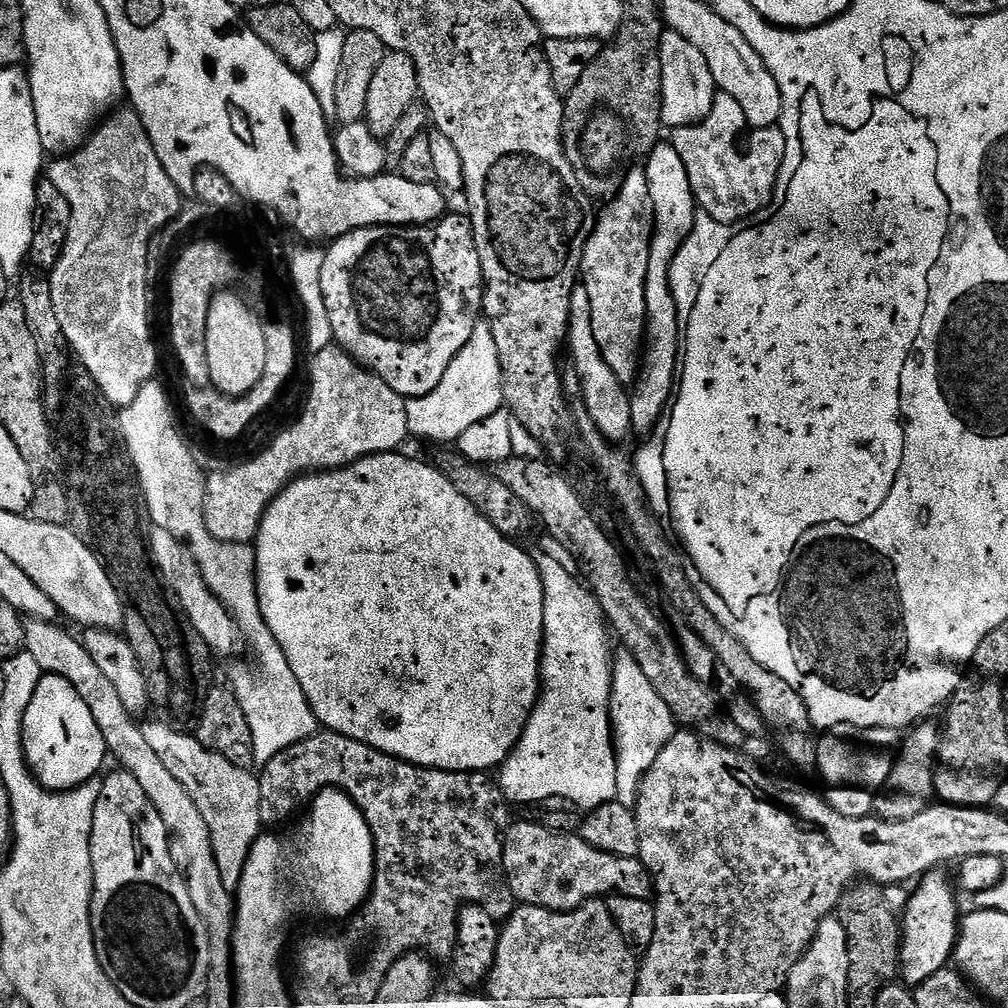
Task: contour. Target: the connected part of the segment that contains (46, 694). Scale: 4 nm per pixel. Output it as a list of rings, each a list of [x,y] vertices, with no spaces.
[[[44,674],[24,716],[24,757],[28,759],[28,767],[36,781],[52,792],[69,792],[71,788],[89,783],[107,756],[108,747],[102,738],[102,730],[98,730],[98,722],[94,722],[94,714],[90,714],[90,706],[78,698],[74,686],[70,686],[66,678]]]

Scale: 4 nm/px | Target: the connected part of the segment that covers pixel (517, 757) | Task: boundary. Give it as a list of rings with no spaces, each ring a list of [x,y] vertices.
[[[539,550],[531,553],[544,595],[544,649],[540,651],[540,697],[530,714],[516,749],[498,769],[498,783],[505,801],[539,806],[544,798],[555,795],[570,798],[582,810],[613,803],[618,790],[618,766],[612,731],[612,661],[613,641],[596,595],[578,579],[577,573],[565,570],[557,560]]]

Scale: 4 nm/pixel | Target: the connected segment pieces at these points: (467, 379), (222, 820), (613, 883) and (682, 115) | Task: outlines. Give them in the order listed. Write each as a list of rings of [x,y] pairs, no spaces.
[[[481,322],[470,334],[469,342],[455,356],[454,362],[447,367],[442,381],[430,394],[420,397],[409,397],[406,401],[407,428],[415,437],[428,440],[450,440],[456,442],[459,437],[476,422],[488,418],[491,414],[503,407],[504,392],[501,390],[501,364],[498,362],[497,347],[494,345],[491,323]]]
[[[159,722],[145,723],[143,729],[146,742],[150,742],[150,750],[158,753],[158,759],[186,788],[186,794],[190,794],[194,806],[202,814],[202,819],[210,830],[218,874],[222,876],[226,890],[235,893],[239,889],[250,850],[256,839],[262,835],[260,781],[257,773],[234,766],[234,762],[226,762],[222,754],[214,754],[209,748],[202,746],[195,735],[179,732]]]
[[[528,818],[518,821],[517,824],[511,824],[507,825],[503,833],[504,876],[508,879],[508,889],[516,895],[521,905],[529,904],[551,912],[569,912],[571,908],[582,906],[588,900],[607,898],[613,894],[626,898],[653,899],[652,875],[646,870],[639,856],[622,858],[614,854],[606,854],[602,850],[594,850],[594,846],[590,846],[578,834],[551,832],[533,824]]]
[[[665,30],[660,36],[660,65],[662,66],[662,94],[660,95],[660,123],[669,129],[687,128],[705,120],[710,114],[710,106],[714,106],[717,94],[714,74],[710,74],[710,66],[706,66],[706,58],[702,58],[702,50],[686,42],[682,34]]]

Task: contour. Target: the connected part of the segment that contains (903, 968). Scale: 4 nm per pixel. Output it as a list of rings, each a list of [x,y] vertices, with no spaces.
[[[944,870],[924,873],[918,880],[920,888],[912,888],[908,904],[902,913],[902,935],[900,938],[900,963],[898,976],[905,985],[919,986],[938,970],[949,967],[956,951],[958,915],[956,916],[957,889],[948,881]]]

